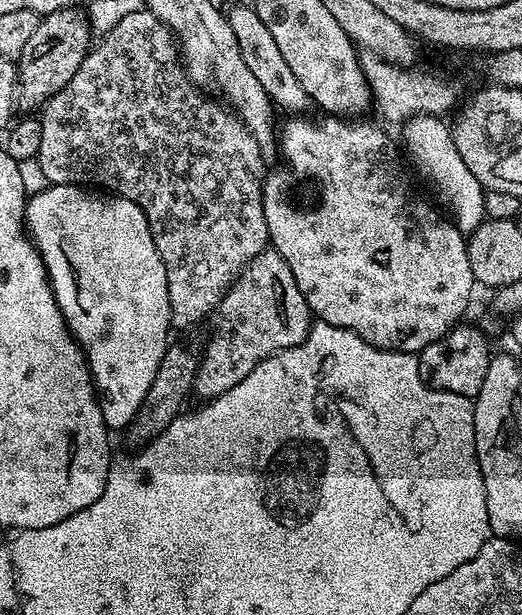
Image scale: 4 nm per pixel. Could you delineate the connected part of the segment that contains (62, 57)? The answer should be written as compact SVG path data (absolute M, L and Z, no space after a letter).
M63 8L49 12L40 19L38 29L34 30L18 57L18 92L32 104L43 106L48 100L78 74L78 66L87 58L94 40L87 15L78 8Z

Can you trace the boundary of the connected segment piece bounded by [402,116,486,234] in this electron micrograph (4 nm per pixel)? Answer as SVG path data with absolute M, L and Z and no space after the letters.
M411 116L409 120L404 121L402 125L402 131L404 131L404 148L403 151L406 153L408 151L408 156L410 159L412 159L412 164L414 167L416 167L416 172L418 175L421 176L422 179L425 180L426 183L429 184L430 187L433 188L434 191L436 191L436 196L438 199L441 200L442 203L445 204L448 209L446 209L447 215L450 217L453 224L455 224L456 229L458 231L463 232L465 234L473 232L473 230L476 229L476 227L479 226L479 224L483 224L486 217L484 214L484 193L486 189L480 185L478 182L478 178L474 178L474 174L470 174L470 170L466 167L466 162L462 162L462 158L458 154L458 150L454 146L454 138L452 137L452 129L449 127L447 123L443 124L445 121L441 119L441 117L438 116Z

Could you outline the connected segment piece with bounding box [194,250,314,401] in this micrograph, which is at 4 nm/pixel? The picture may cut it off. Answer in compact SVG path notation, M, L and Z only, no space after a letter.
M274 250L258 253L229 286L228 293L214 311L212 337L196 366L195 395L210 401L226 394L226 390L238 386L256 364L261 364L275 352L303 342L313 323L312 311L306 298L302 298L302 290L298 290L298 282L294 282L294 274L290 274L286 258Z

